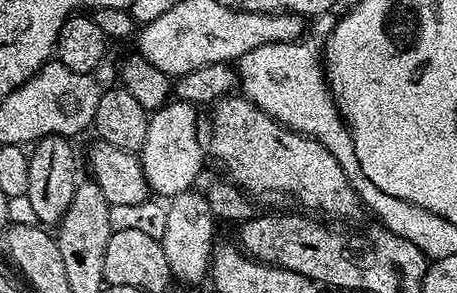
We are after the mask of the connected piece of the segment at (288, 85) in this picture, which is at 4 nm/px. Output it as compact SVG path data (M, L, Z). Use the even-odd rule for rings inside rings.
M293 40L292 42L280 42L279 44L273 45L272 52L274 56L270 56L267 60L254 60L258 58L243 58L237 61L236 70L240 75L240 88L244 93L246 99L254 103L254 105L260 110L264 110L264 114L268 114L278 124L284 125L286 128L292 129L294 132L299 132L301 136L312 136L322 141L324 147L326 147L330 153L332 153L337 160L340 162L340 166L344 170L344 174L348 178L348 182L352 180L358 180L358 169L360 164L354 164L354 157L356 156L356 150L354 149L354 138L350 135L349 127L342 115L338 110L338 105L334 99L333 92L330 91L330 85L326 83L326 70L324 67L323 57L320 55L320 48L314 44L306 44L307 42L299 42Z

